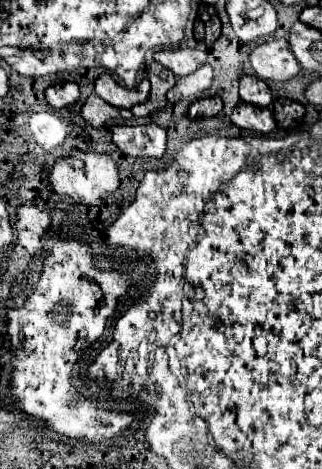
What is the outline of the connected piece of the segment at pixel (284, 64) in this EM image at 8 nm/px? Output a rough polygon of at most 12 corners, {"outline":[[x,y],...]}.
{"outline":[[286,39],[250,53],[264,81],[288,81],[302,69]]}

